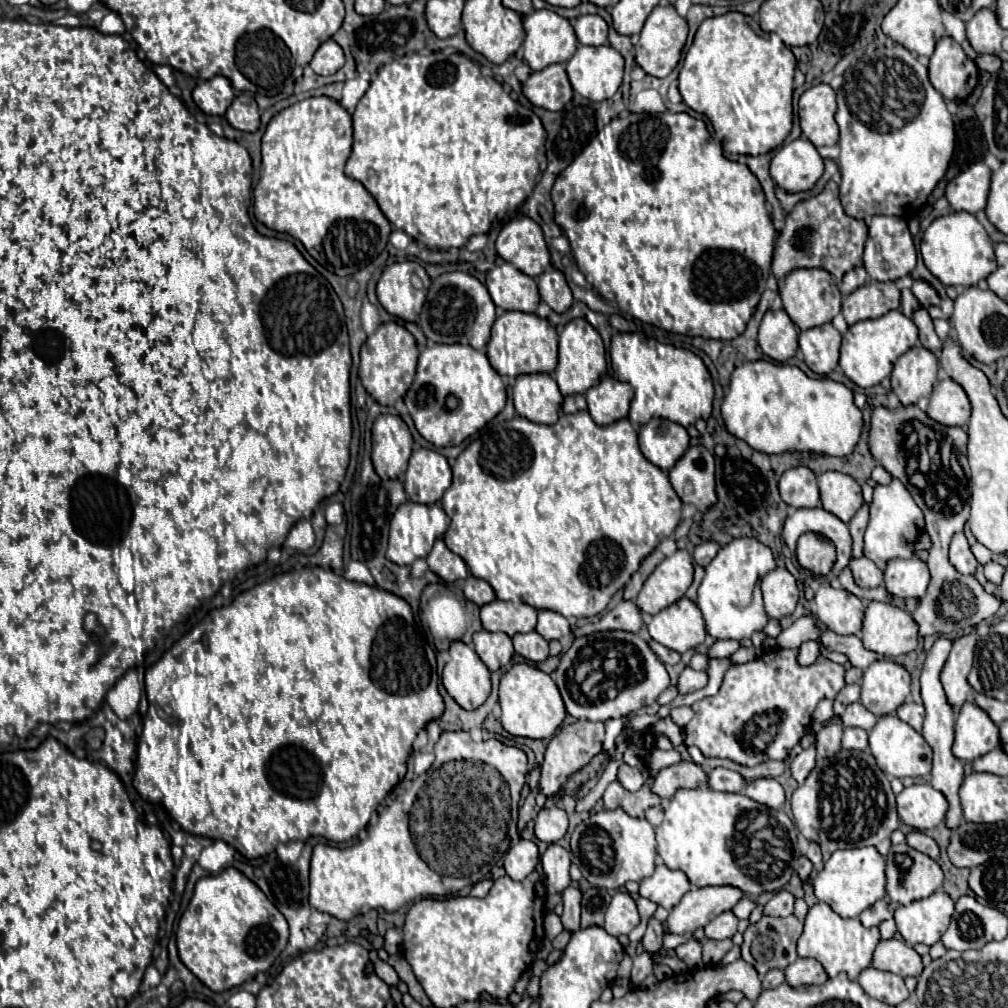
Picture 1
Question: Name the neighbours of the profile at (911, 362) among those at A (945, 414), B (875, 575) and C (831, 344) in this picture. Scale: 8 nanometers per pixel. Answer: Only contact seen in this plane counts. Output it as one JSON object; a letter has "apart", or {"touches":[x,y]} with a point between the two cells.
{"A":{"touches":[932,389]},"B":"apart","C":"apart"}

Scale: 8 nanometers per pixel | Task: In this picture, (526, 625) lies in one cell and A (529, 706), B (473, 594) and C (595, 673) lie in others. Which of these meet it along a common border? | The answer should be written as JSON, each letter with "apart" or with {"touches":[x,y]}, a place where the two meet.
{"A":"apart","B":{"touches":[487,603]},"C":"apart"}

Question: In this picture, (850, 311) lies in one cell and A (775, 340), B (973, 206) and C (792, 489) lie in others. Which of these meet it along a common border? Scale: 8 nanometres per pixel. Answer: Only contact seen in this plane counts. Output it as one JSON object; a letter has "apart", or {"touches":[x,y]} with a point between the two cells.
{"A":"apart","B":"apart","C":"apart"}

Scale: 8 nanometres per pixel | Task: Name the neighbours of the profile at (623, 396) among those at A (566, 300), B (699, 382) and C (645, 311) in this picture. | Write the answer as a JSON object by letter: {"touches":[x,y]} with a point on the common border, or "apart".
{"A":"apart","B":{"touches":[631,392]},"C":"apart"}

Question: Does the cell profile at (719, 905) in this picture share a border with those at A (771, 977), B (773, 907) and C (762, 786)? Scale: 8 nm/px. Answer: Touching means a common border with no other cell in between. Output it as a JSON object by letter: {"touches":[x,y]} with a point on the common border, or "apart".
{"A":"apart","B":"apart","C":"apart"}

